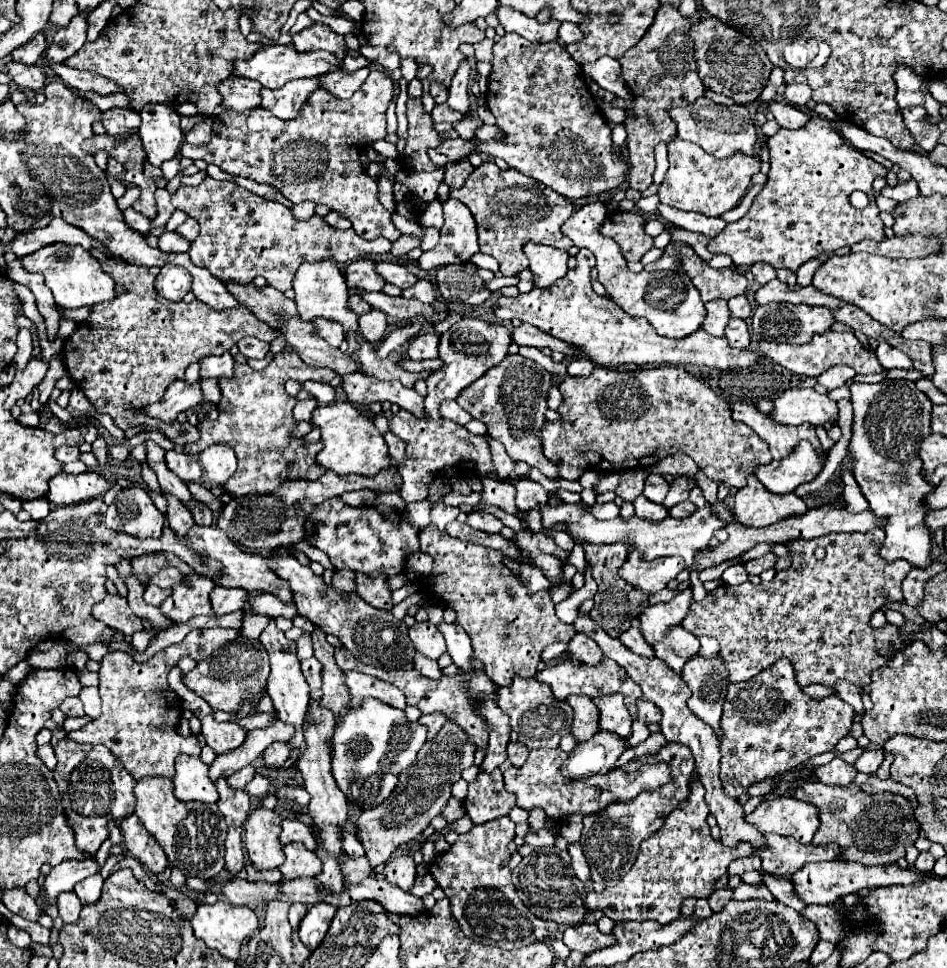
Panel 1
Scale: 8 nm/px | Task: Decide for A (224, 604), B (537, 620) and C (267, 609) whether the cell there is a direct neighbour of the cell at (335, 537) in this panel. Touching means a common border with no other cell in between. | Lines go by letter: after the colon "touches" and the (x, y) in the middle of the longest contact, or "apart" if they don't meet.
A: apart
B: touches (418, 539)
C: apart

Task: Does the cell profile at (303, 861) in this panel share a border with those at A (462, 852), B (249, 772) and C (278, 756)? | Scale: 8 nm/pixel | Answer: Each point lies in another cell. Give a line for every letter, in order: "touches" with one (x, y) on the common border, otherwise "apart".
A: apart
B: apart
C: apart

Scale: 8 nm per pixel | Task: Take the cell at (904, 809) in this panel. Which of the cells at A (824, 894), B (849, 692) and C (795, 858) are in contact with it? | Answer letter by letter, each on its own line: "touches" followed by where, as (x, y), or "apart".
A: touches (865, 864)
B: apart
C: touches (829, 842)

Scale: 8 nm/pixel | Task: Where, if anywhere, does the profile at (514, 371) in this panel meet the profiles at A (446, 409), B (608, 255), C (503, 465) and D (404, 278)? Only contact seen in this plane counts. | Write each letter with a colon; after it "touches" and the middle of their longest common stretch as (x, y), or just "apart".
A: touches (464, 409)
B: apart
C: touches (501, 445)
D: apart

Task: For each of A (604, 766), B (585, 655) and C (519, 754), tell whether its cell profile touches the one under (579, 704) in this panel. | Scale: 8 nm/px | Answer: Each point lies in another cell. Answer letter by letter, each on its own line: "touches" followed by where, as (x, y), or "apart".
A: touches (589, 738)
B: apart
C: apart

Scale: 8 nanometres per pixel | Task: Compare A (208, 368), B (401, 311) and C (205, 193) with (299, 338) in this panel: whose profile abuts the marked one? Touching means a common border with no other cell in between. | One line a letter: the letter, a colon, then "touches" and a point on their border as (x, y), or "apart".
A: apart
B: apart
C: touches (238, 283)

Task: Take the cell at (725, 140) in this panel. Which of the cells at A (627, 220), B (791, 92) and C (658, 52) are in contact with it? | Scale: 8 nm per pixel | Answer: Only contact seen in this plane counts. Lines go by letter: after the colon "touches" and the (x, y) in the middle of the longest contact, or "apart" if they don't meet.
A: apart
B: apart
C: touches (672, 119)

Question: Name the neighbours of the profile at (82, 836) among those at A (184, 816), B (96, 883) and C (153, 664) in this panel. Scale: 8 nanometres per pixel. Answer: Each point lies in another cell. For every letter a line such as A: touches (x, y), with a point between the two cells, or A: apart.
A: touches (134, 796)
B: apart
C: touches (108, 750)

